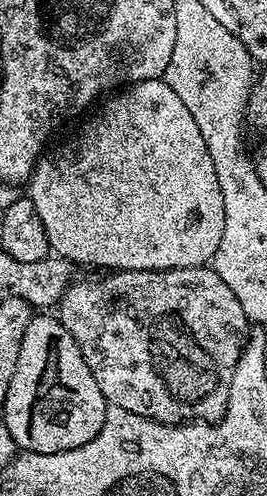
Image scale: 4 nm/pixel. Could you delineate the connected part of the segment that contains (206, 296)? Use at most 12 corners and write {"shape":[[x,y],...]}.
{"shape":[[207,265],[72,282],[108,404],[227,414],[249,320]]}

